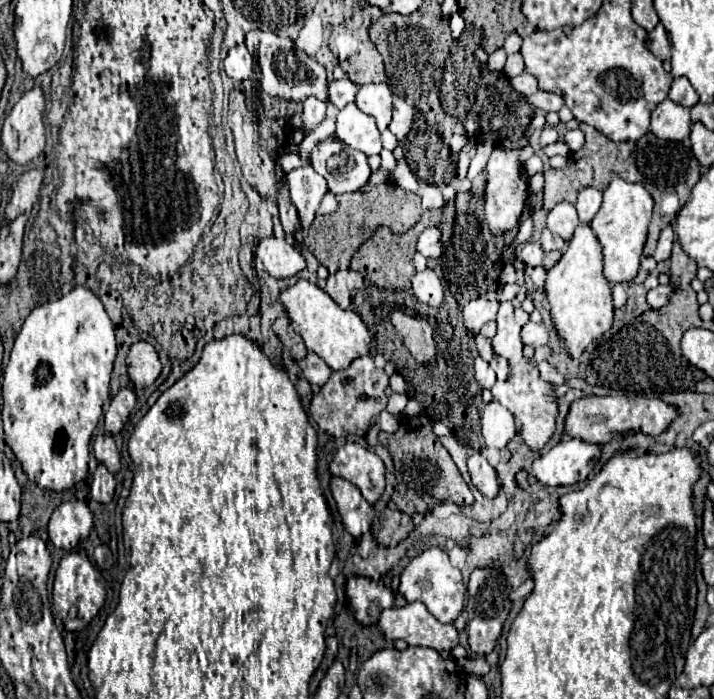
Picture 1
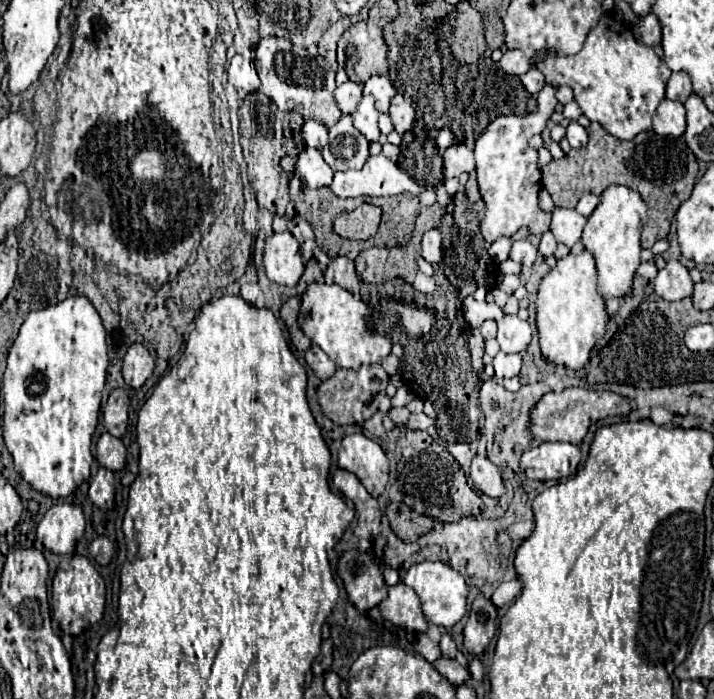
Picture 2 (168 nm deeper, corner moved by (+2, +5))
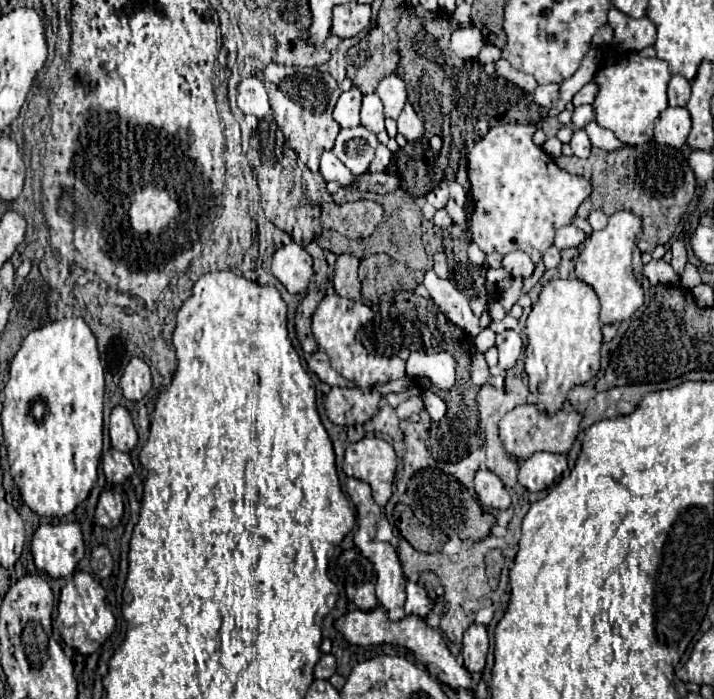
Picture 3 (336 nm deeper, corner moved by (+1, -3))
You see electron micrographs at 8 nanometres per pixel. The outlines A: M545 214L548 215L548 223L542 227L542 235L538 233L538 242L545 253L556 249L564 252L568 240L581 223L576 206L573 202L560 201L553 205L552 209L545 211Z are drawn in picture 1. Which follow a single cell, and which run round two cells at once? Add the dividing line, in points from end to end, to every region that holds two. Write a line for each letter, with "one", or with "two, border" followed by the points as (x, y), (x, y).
A: two, border (545, 225), (556, 234), (567, 241)

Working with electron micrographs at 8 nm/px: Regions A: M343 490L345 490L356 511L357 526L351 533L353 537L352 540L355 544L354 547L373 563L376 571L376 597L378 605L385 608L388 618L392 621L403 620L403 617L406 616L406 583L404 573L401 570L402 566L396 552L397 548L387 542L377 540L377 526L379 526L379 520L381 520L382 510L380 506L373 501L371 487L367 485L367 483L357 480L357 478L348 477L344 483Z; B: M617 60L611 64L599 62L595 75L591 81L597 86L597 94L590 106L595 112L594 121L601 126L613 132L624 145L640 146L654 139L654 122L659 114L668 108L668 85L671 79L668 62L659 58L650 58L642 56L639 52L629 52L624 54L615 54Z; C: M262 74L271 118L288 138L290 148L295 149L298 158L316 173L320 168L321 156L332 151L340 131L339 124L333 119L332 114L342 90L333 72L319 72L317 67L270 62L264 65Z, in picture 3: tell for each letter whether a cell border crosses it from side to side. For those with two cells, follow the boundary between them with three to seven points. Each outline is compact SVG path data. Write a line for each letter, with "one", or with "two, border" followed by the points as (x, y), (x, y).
A: one
B: one
C: one

